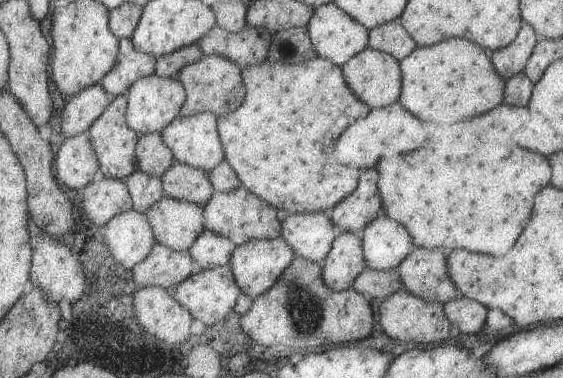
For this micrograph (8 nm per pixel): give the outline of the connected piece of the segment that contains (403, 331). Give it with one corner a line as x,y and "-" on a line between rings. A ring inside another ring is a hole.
407,290
393,292
384,299
379,307
379,325
387,337
399,341
415,341
415,343
441,343
449,338
451,324
445,317
442,304
426,302
415,297

